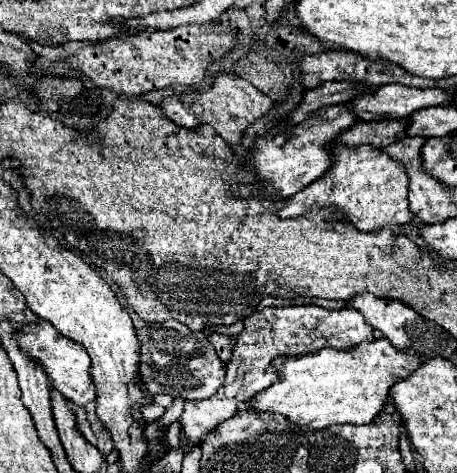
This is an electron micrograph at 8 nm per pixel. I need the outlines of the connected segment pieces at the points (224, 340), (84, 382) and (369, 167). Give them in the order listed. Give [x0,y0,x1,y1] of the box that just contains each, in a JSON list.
[[209,332,235,362],[19,320,97,406],[279,144,413,232]]

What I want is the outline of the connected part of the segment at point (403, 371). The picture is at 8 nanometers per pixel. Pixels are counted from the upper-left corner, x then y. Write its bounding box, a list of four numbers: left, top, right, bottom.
[243,338,419,430]

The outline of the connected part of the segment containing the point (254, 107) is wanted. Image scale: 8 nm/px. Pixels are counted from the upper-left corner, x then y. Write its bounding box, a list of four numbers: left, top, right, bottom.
[161,72,273,144]

